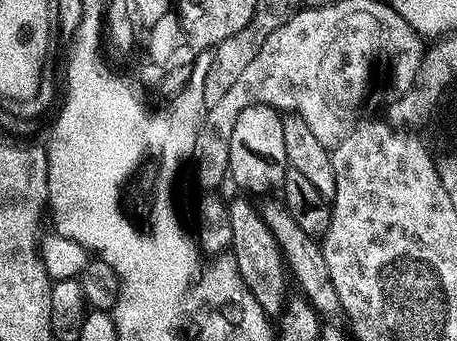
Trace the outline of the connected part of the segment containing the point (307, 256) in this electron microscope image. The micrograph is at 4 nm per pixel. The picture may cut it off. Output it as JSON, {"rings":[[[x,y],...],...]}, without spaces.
{"rings":[[[282,200],[267,201],[261,208],[261,219],[269,227],[279,251],[283,254],[286,272],[290,280],[299,284],[298,292],[306,297],[309,304],[320,315],[326,313],[339,313],[341,306],[337,287],[333,287],[333,279],[329,279],[329,267],[325,264],[323,246],[318,240],[315,241],[303,230],[304,222],[290,213]]]}

